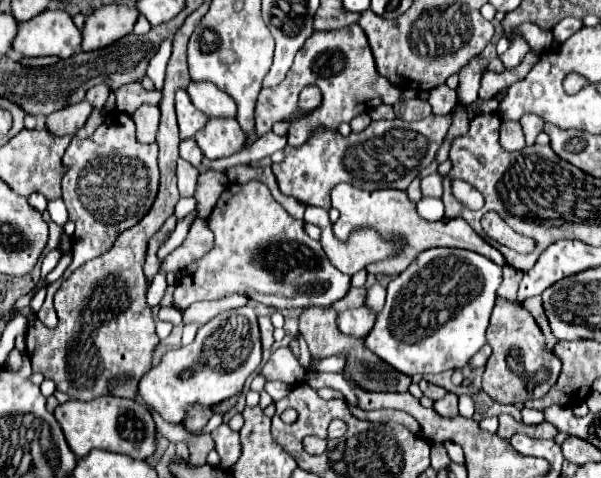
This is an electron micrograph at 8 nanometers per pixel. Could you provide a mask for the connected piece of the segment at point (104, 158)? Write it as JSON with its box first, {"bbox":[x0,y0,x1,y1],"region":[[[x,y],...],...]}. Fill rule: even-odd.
{"bbox":[38,114,160,328],"region":[[[108,114],[104,124],[94,132],[88,140],[72,138],[64,160],[66,174],[62,178],[62,200],[68,208],[70,220],[76,224],[72,236],[72,264],[63,276],[47,286],[46,300],[38,310],[38,318],[48,328],[54,328],[58,316],[54,309],[54,295],[62,282],[68,278],[78,266],[84,262],[98,258],[108,252],[120,232],[136,226],[154,204],[160,186],[158,172],[158,146],[156,144],[140,144],[136,140],[134,120],[124,114]],[[106,146],[110,146],[106,150]]]}

